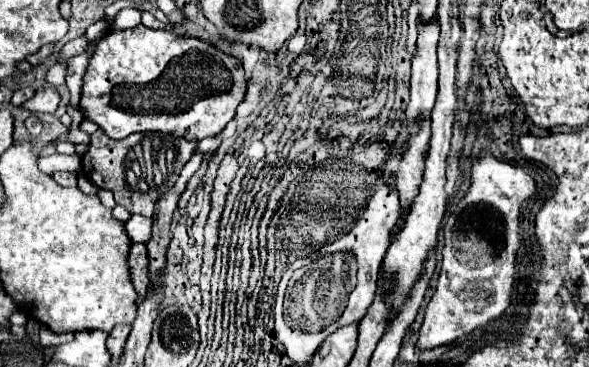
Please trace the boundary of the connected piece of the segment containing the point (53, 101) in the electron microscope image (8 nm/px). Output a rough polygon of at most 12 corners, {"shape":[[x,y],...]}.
{"shape":[[40,87],[22,107],[32,113],[54,113],[60,95]]}

